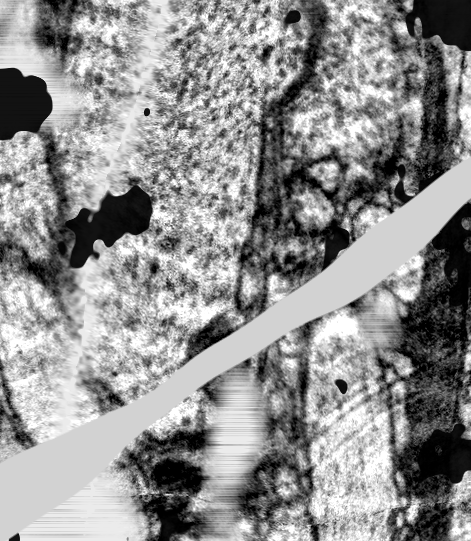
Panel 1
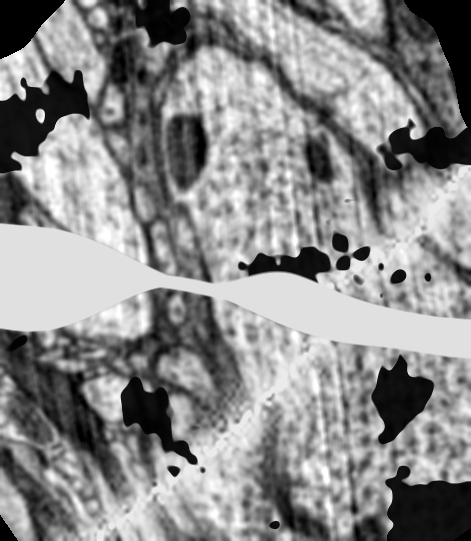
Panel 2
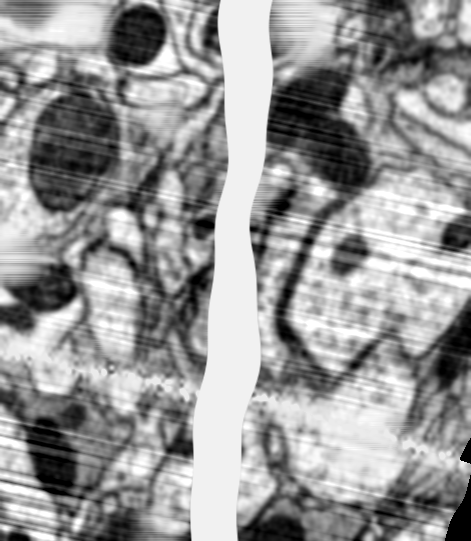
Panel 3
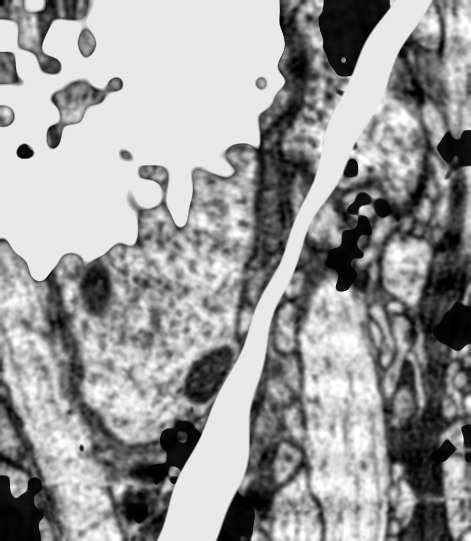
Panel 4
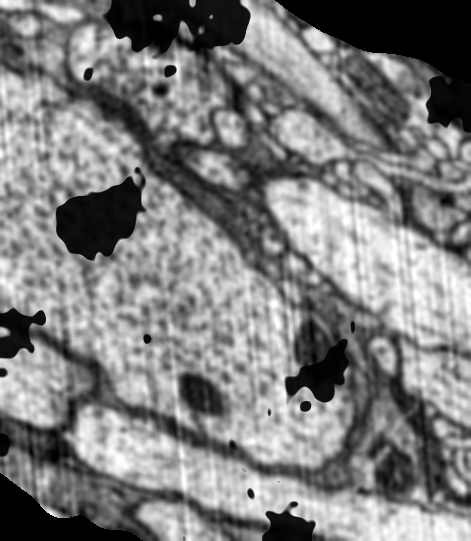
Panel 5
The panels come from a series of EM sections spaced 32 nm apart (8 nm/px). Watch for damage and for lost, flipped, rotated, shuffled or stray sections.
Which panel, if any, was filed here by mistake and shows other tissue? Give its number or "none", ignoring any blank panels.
3

